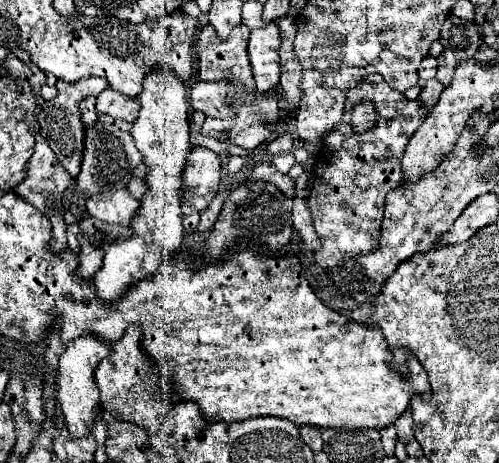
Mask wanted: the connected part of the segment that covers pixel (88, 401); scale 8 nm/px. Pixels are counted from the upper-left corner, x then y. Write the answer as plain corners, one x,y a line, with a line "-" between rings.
79,335
73,339
65,353
59,357
59,367
57,367
57,399
59,407
63,411
65,423
71,431
71,437
83,437
91,431
93,427
93,411
99,407
99,391
95,389
93,383
93,369
99,365
101,359
105,359
111,351
111,345
103,343
97,335

